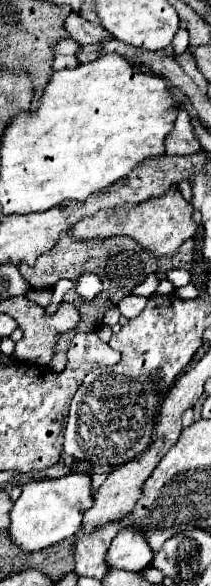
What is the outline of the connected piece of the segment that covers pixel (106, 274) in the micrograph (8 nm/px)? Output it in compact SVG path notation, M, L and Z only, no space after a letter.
M65 233L65 237L61 237L61 241L49 253L43 253L33 267L19 265L19 273L29 281L29 285L33 289L49 289L49 287L53 287L53 277L77 279L83 273L97 273L101 277L101 281L103 281L103 293L95 301L91 301L91 303L81 301L75 291L67 291L65 293L63 301L71 303L79 311L79 323L77 323L75 329L71 329L67 333L61 333L57 337L55 355L53 355L53 361L49 363L49 369L53 373L61 373L67 364L66 353L73 335L83 333L83 331L97 331L101 327L103 313L107 309L115 307L123 297L131 295L133 287L137 283L141 283L147 275L151 275L151 273L167 273L171 269L191 269L191 265L193 265L193 249L195 249L195 243L193 243L193 239L189 239L171 257L155 257L153 253L145 251L131 237L109 237L105 241L97 241L97 239L87 239L87 241L83 239L81 241L81 239L75 239L73 235Z

